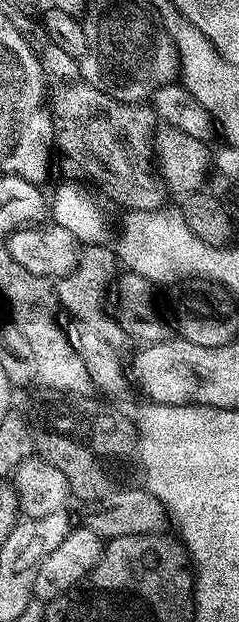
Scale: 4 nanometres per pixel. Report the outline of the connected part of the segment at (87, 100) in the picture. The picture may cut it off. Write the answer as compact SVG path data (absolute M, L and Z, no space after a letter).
M46 42L40 48L40 59L42 61L42 73L46 79L46 90L48 93L48 103L50 105L50 115L54 117L54 138L56 141L57 151L63 152L66 156L71 156L76 163L82 164L82 168L94 180L99 180L106 187L106 192L118 204L123 204L123 209L133 210L135 212L156 212L163 207L162 204L168 197L168 189L165 180L162 179L158 168L156 167L156 129L159 127L160 121L153 109L145 103L141 104L125 104L122 100L112 98L107 92L102 92L93 83L85 84L84 81L78 80L82 76L82 72L78 69L79 61L73 56L69 56L64 50L60 50L60 46Z

